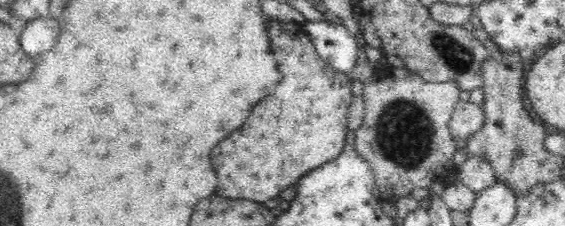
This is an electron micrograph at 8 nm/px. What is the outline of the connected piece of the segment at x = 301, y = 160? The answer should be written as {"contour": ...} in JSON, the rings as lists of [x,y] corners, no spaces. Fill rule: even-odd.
{"contour":[[[268,18],[267,20],[266,32],[269,34],[270,45],[276,54],[276,60],[280,62],[280,70],[284,76],[270,96],[254,104],[254,110],[250,112],[248,120],[212,150],[212,164],[218,172],[216,192],[224,198],[246,198],[254,202],[274,199],[274,196],[278,197],[284,188],[288,188],[308,170],[317,169],[326,162],[338,158],[349,137],[348,108],[354,96],[348,74],[332,68],[318,55],[303,24],[278,22]]]}

